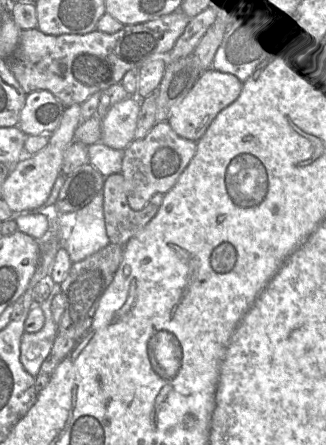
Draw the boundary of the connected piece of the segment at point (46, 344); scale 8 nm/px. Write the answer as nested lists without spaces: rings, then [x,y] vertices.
[[[53,283],[47,299],[39,303],[44,313],[44,325],[35,333],[24,332],[20,344],[20,361],[24,369],[36,377],[40,372],[43,361],[50,355],[55,337],[57,335],[57,324],[51,313],[53,298],[61,292],[60,283]]]

